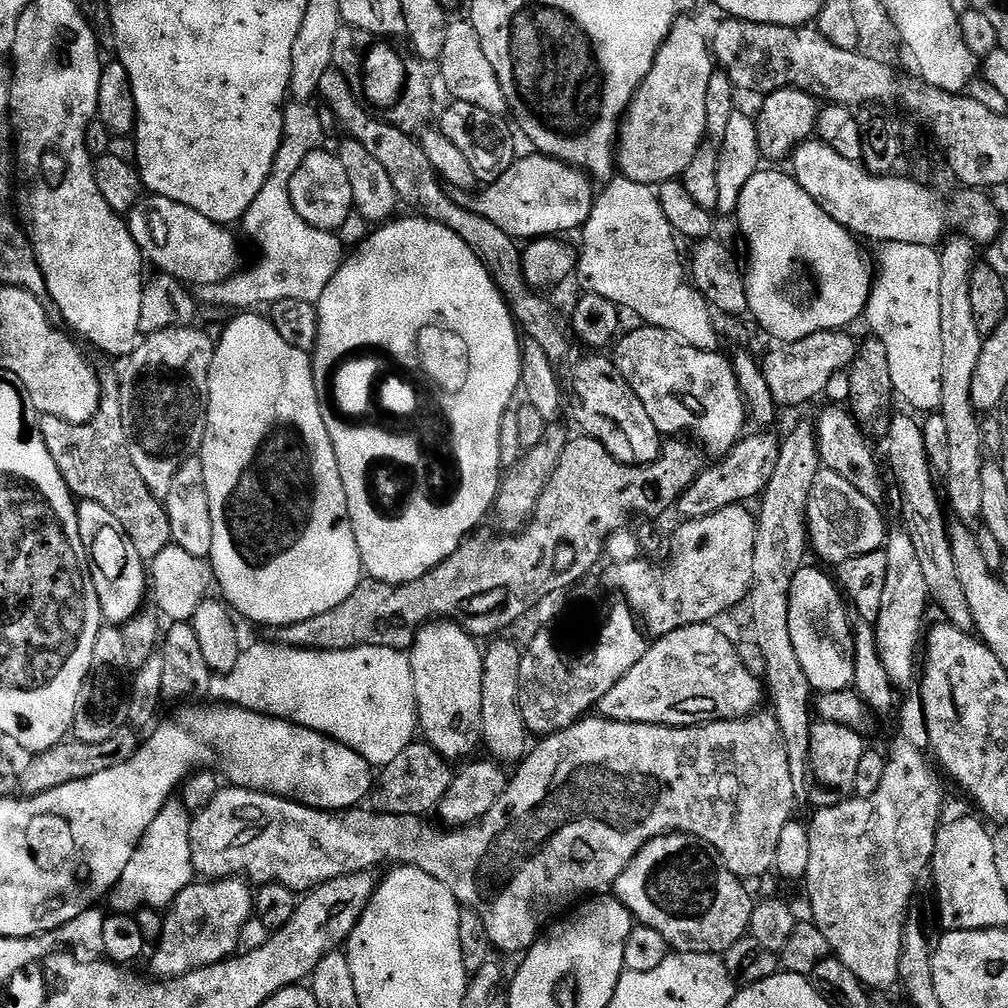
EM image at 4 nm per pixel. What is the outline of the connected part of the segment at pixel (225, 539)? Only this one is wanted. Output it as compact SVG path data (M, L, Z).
M236 314L224 328L220 340L216 344L216 352L212 355L212 369L208 372L206 389L206 427L204 442L198 453L199 463L206 466L204 485L210 498L210 518L214 530L210 572L220 583L224 591L223 599L230 605L233 613L245 616L256 624L265 624L269 630L282 626L290 626L294 622L306 622L306 618L314 618L317 614L326 614L326 610L334 610L354 594L365 575L364 563L360 560L358 542L354 538L354 530L348 513L346 502L346 486L342 486L342 474L338 470L338 458L334 454L334 442L330 442L330 434L326 430L326 422L322 418L320 396L316 393L316 383L312 373L312 361L309 353L301 348L290 346L282 334L272 325L271 319L264 314Z

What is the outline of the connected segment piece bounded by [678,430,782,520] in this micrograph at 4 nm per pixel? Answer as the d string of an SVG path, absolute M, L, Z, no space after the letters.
M756 431L760 432L754 433L753 436L751 436L751 434L745 435L737 444L733 446L733 448L731 448L730 451L728 451L727 454L719 457L719 459L713 463L716 464L713 468L712 465L705 467L699 478L697 478L697 480L693 482L682 495L680 495L680 499L678 501L678 512L681 512L681 517L683 517L684 520L697 520L703 516L714 514L726 506L734 506L735 504L752 502L763 494L766 490L766 486L770 482L770 478L774 478L774 466L778 462L778 454L780 453L780 445L782 440L779 435L777 437L771 436L771 434L768 433L771 431Z

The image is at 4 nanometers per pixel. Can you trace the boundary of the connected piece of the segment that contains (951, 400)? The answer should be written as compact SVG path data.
M967 238L959 239L949 239L939 249L940 265L942 266L942 290L940 291L940 305L942 306L942 402L938 412L946 420L950 449L950 470L946 475L946 481L948 481L947 503L950 508L950 503L952 503L952 508L956 511L955 519L957 521L973 522L972 520L974 520L976 522L980 520L980 511L982 510L982 466L986 460L984 436L980 433L979 422L976 421L978 419L976 407L972 405L972 383L974 382L974 370L978 370L978 354L982 354L985 337L981 336L978 326L974 326L974 306L970 306L970 278L973 268L978 263L978 257L976 257L978 248Z

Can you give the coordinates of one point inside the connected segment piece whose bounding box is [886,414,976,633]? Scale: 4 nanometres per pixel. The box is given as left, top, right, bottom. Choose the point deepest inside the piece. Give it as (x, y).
(923, 515)

